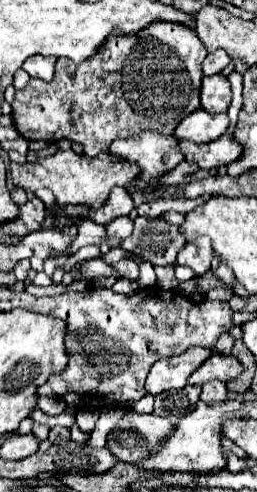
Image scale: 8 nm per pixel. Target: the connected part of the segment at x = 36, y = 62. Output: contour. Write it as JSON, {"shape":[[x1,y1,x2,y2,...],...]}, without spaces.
{"shape":[[33,55,23,63,23,69,31,75,31,77,39,77,43,81,51,81,53,79,53,67,55,67,55,57,41,57,41,55]]}

